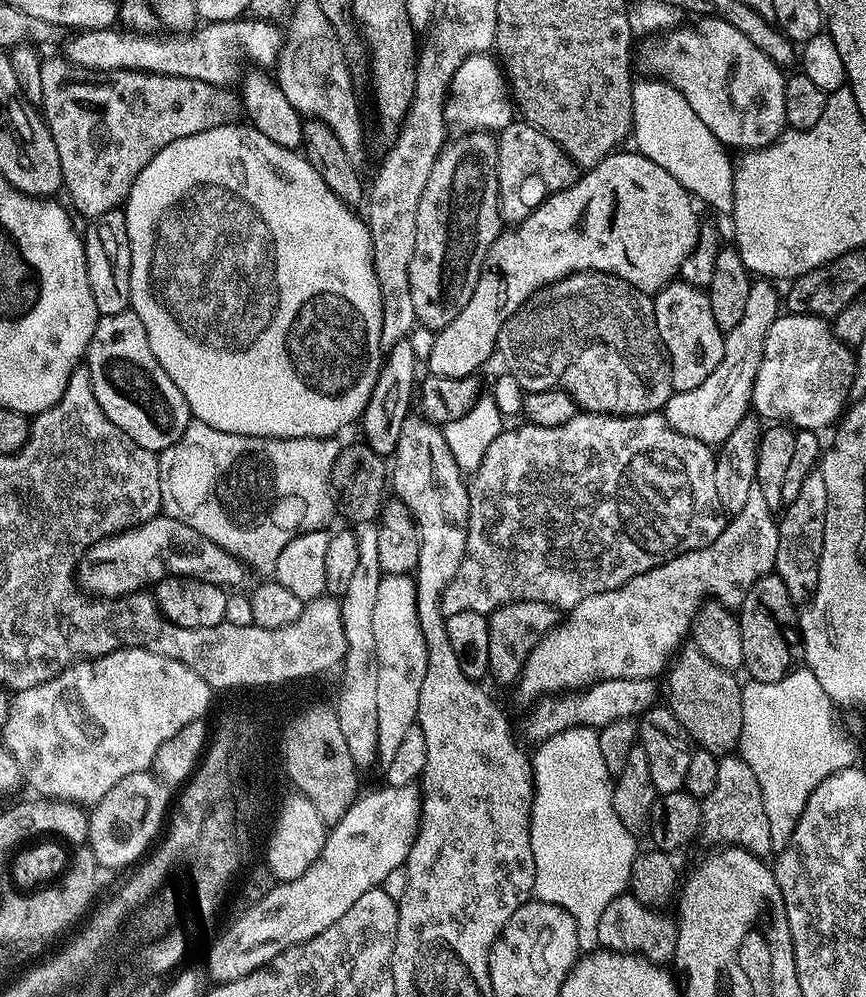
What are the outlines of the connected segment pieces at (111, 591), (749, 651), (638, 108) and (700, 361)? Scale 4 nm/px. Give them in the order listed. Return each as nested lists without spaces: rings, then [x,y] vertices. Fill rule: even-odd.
[[[170,514],[158,515],[153,520],[147,520],[145,524],[137,524],[135,528],[119,532],[117,536],[107,536],[84,551],[84,557],[80,559],[78,565],[79,587],[88,595],[105,600],[129,596],[131,592],[147,589],[173,576],[187,576],[189,580],[201,580],[225,590],[244,590],[249,587],[250,572],[237,556],[222,550],[218,542],[210,542],[206,534],[198,534],[194,526],[186,526],[186,522],[175,520]]]
[[[769,574],[758,578],[758,582],[754,582],[754,586],[750,586],[746,598],[738,609],[738,619],[742,630],[743,671],[749,672],[748,676],[758,682],[772,683],[786,678],[797,667],[798,661],[801,659],[802,648],[797,637],[795,635],[792,637],[784,629],[784,624],[780,621],[780,612],[772,605],[772,600],[768,597],[773,596],[774,599],[783,601],[787,595],[788,591],[782,578]]]
[[[651,78],[652,80],[637,79],[632,85],[632,131],[631,135],[636,136],[635,151],[641,152],[646,158],[650,158],[650,162],[658,162],[658,166],[662,166],[662,170],[666,170],[670,174],[674,174],[674,178],[678,178],[678,182],[692,193],[697,201],[705,200],[712,208],[724,214],[731,213],[734,206],[734,167],[733,161],[728,161],[730,156],[729,149],[718,142],[718,138],[714,138],[714,134],[710,134],[710,129],[702,122],[702,118],[698,118],[698,114],[694,114],[694,110],[690,110],[690,102],[686,102],[686,98],[682,98],[682,94],[669,84],[663,78]]]
[[[673,278],[655,293],[652,305],[660,341],[664,343],[672,367],[673,392],[685,392],[702,386],[702,382],[714,374],[718,362],[722,362],[724,357],[725,333],[714,322],[707,291],[690,286],[682,279]]]

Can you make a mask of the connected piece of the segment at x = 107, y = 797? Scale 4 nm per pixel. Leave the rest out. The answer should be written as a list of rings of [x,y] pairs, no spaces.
[[[151,771],[126,774],[122,782],[114,782],[97,804],[88,812],[88,847],[101,869],[125,868],[144,859],[146,853],[157,843],[166,817],[170,812],[169,785],[163,784]]]

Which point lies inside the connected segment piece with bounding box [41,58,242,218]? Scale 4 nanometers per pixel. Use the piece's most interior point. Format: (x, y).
(108, 126)

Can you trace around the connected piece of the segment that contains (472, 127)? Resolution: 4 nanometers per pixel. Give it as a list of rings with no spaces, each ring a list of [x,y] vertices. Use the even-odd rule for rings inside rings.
[[[476,53],[466,58],[455,71],[449,88],[449,97],[444,102],[445,125],[458,134],[470,132],[499,132],[514,120],[514,104],[510,85],[503,67],[489,53]]]

